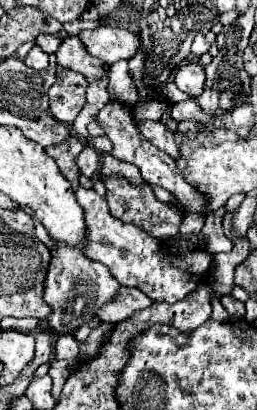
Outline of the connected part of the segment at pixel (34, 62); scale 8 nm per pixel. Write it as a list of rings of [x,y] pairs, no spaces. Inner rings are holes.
[[[35,45],[25,57],[25,65],[33,67],[33,69],[47,69],[49,67],[49,55],[39,45]]]

